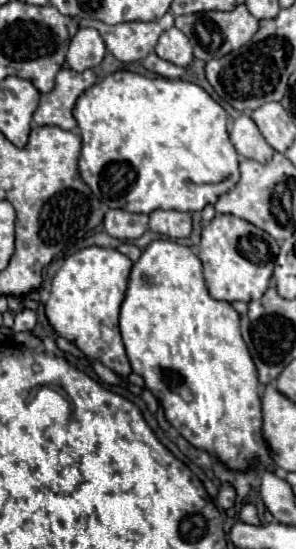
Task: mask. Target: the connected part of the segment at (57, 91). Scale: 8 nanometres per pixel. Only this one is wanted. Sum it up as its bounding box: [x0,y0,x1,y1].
[34,68,96,130]

